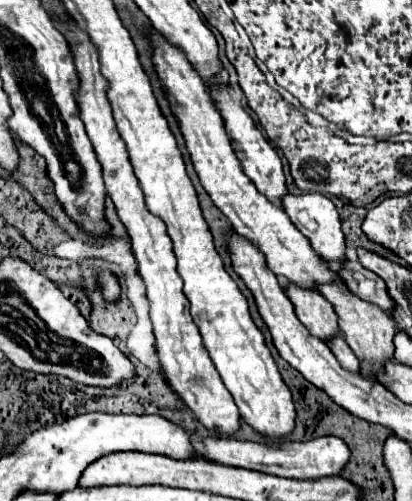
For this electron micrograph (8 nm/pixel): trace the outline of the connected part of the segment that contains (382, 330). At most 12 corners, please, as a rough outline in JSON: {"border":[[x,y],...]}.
{"border":[[344,282],[320,292],[340,318],[340,332],[376,380],[392,360],[394,320],[356,298]]}

